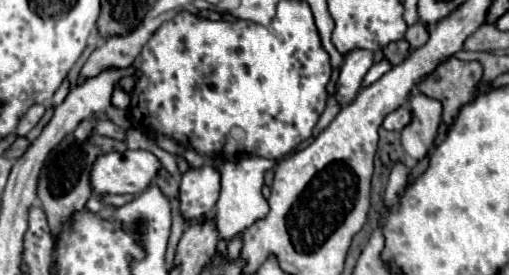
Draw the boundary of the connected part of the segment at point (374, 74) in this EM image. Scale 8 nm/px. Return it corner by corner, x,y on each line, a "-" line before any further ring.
383,58
381,62
377,62
377,64
373,64
373,68
365,74
365,78
363,78
363,86
371,86
373,82
377,82
385,72
389,72
391,70
391,64

